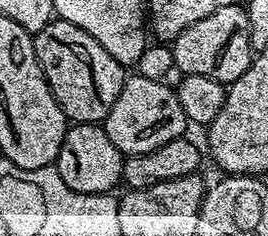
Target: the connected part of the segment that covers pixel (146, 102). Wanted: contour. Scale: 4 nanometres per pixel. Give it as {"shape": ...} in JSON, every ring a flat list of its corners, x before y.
{"shape":[[130,75,122,85,116,103,112,103,112,111,108,111,104,128,112,144,126,157,131,157,144,155,144,151,156,151,156,147,164,147,164,143,172,143,172,139,187,132,188,122,173,84,165,85,154,77]]}

